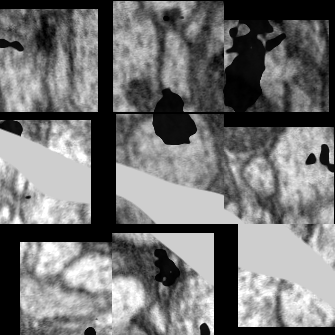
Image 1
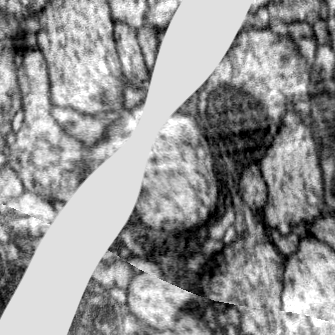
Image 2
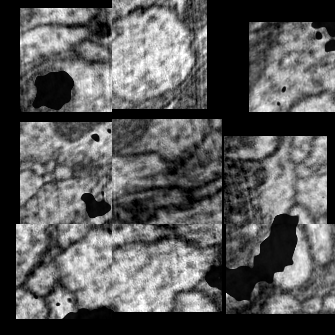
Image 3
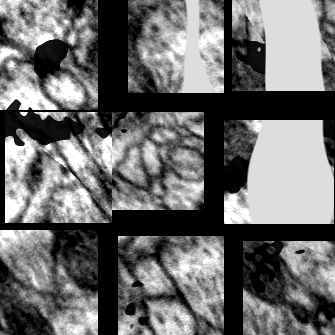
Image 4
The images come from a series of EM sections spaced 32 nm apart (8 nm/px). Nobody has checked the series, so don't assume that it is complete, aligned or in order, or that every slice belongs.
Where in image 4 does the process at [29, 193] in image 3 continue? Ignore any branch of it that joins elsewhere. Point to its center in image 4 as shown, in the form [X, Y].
[130, 170]

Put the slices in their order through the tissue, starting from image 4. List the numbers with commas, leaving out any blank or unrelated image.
4, 2, 1, 3

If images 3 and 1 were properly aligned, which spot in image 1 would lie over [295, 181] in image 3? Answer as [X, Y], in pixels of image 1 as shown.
[35, 275]

